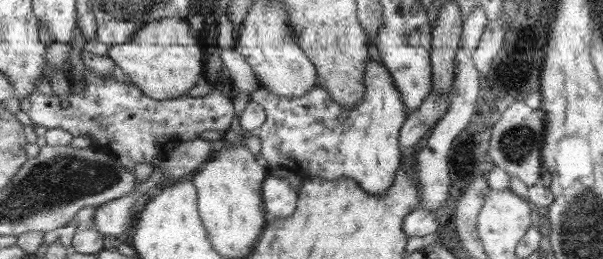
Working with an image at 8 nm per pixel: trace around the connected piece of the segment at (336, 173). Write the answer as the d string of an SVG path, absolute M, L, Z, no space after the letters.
M368 59L366 74L363 76L366 94L363 101L352 108L344 108L330 94L317 86L306 96L294 100L286 100L276 96L268 88L259 86L251 93L251 100L261 104L267 112L266 122L256 130L261 141L261 158L266 165L281 166L289 169L301 178L318 177L326 180L351 178L371 194L384 194L395 178L404 151L399 146L399 128L406 120L406 105L390 72L381 61Z

